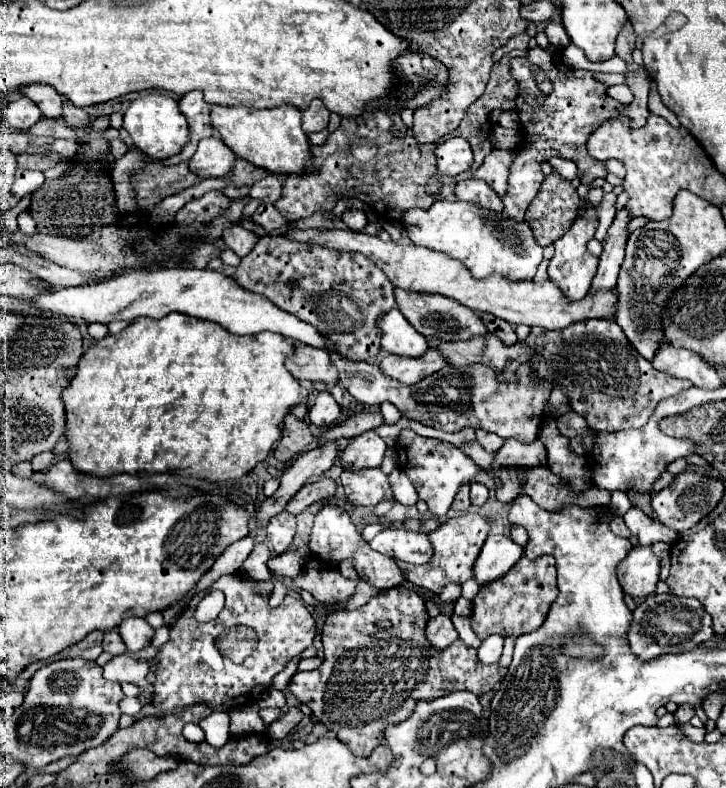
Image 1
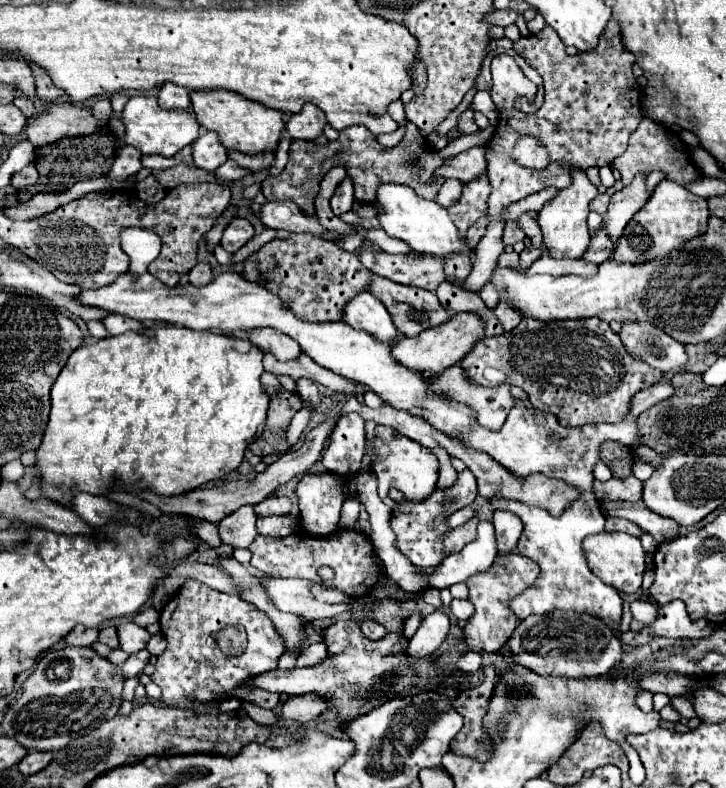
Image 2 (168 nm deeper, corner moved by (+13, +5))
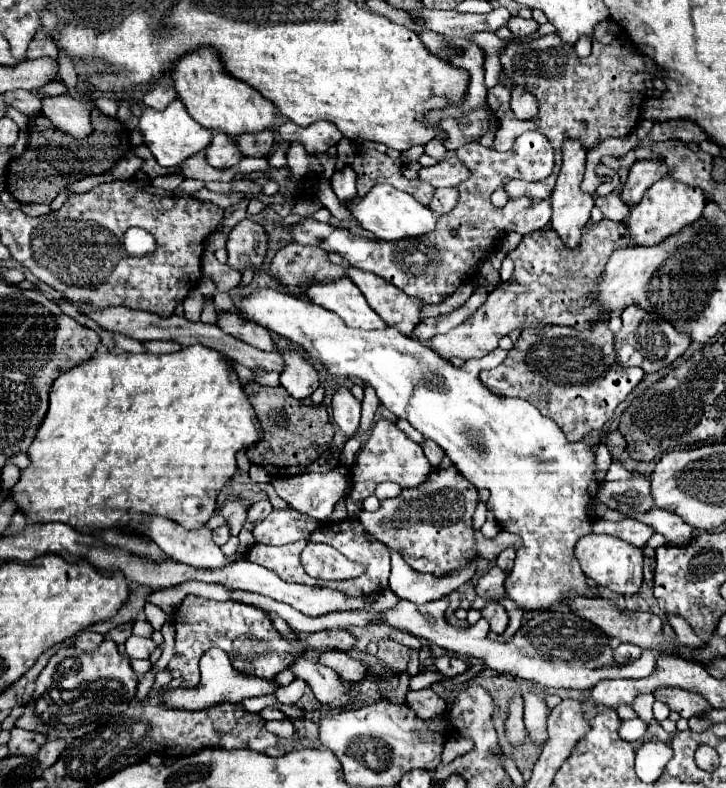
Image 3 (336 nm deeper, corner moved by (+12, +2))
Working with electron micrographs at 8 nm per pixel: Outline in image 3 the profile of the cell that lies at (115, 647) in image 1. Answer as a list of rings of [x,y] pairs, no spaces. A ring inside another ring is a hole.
[[[123,623],[123,625],[117,625],[115,629],[111,629],[111,631],[107,633],[107,637],[109,637],[109,639],[113,637],[115,643],[125,643],[127,637],[131,635],[131,629],[133,629],[133,623]]]

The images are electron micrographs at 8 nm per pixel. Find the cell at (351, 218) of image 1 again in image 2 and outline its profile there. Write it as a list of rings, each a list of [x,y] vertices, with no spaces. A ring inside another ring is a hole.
[[[346,178],[346,180],[336,188],[336,192],[334,192],[330,204],[332,204],[332,212],[334,212],[336,216],[340,216],[340,214],[344,214],[344,212],[348,212],[348,210],[352,208],[352,204],[354,204],[354,186],[352,186],[350,178]]]

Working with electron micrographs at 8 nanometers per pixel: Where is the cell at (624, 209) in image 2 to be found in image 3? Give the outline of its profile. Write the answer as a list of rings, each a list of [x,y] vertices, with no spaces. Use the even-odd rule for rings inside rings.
[[[635,161],[629,169],[629,177],[623,189],[623,197],[629,205],[637,205],[643,193],[659,179],[669,175],[669,167],[665,161]]]

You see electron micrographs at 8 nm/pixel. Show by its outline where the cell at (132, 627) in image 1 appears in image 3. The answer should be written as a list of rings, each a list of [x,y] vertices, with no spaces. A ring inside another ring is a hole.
[[[131,635],[125,643],[127,647],[127,655],[129,659],[149,659],[149,655],[155,651],[155,641],[153,639],[145,639],[145,637],[137,637]]]

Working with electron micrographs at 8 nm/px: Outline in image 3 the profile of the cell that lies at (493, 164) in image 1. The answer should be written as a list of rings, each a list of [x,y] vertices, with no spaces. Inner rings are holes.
[[[451,157],[439,161],[433,167],[419,169],[417,177],[421,181],[431,183],[433,187],[455,187],[461,181],[465,181],[465,177],[469,177],[469,169],[457,157]]]

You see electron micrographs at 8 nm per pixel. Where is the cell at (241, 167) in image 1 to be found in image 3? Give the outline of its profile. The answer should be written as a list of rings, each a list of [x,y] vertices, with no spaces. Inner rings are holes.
[[[273,131],[243,133],[237,137],[237,145],[245,157],[267,157],[273,147]]]

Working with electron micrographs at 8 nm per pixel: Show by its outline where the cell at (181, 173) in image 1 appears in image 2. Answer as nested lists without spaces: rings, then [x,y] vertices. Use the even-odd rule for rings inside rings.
[[[178,164],[178,166],[172,166],[168,170],[156,170],[156,172],[152,172],[152,176],[166,190],[172,190],[180,184],[190,184],[190,182],[218,182],[212,172],[196,168],[196,166],[188,166],[188,164]]]

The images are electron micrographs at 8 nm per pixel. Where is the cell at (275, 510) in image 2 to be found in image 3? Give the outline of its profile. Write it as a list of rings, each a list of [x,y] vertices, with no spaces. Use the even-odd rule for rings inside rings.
[[[257,501],[257,503],[253,503],[253,505],[247,509],[245,529],[253,531],[253,527],[255,527],[257,523],[261,523],[261,521],[271,513],[271,511],[273,511],[273,507],[271,507],[269,501]]]

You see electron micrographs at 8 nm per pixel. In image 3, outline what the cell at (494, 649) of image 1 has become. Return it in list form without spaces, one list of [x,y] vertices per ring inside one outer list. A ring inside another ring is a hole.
[[[441,655],[441,657],[430,657],[425,661],[425,666],[435,665],[439,669],[439,673],[447,675],[447,677],[457,677],[461,673],[465,673],[467,665],[463,659],[453,657],[453,655]]]

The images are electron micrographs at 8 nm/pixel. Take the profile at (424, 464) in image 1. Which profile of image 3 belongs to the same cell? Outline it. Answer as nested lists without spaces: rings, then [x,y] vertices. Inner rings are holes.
[[[379,419],[375,421],[371,435],[365,443],[365,447],[361,447],[361,451],[357,453],[357,461],[351,469],[351,493],[349,497],[353,501],[365,501],[369,495],[373,495],[375,487],[383,481],[395,481],[401,487],[417,487],[421,485],[427,475],[431,473],[431,465],[421,449],[419,443],[411,441],[409,437],[405,437],[405,433],[401,433],[401,429],[397,429],[395,423],[387,421],[387,419]]]

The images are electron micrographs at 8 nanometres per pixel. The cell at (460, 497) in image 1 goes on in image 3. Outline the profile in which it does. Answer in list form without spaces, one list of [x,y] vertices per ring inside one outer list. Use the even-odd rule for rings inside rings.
[[[425,439],[423,443],[421,443],[421,447],[423,447],[423,453],[425,453],[425,457],[429,459],[429,463],[431,463],[431,467],[439,467],[439,461],[443,459],[443,449],[439,447],[439,445],[435,445],[431,439]]]

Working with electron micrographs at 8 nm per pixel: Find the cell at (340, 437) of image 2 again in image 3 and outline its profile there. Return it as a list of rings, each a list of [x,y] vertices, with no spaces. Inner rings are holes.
[[[341,387],[333,395],[333,419],[345,437],[355,435],[359,427],[359,417],[361,417],[361,401],[357,401],[347,387]]]

